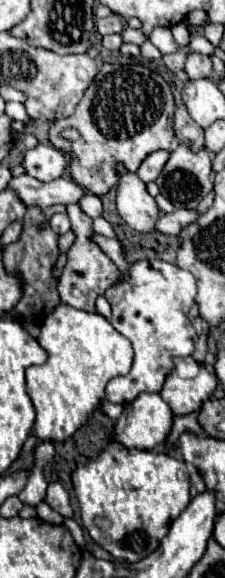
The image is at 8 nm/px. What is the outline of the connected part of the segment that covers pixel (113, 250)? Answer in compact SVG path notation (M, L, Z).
M93 234L91 240L93 240L95 244L99 244L101 250L117 264L117 268L119 268L121 274L127 274L127 272L129 272L129 264L127 264L127 260L123 258L121 244L119 244L115 238L107 238L107 236L101 236L101 234Z

